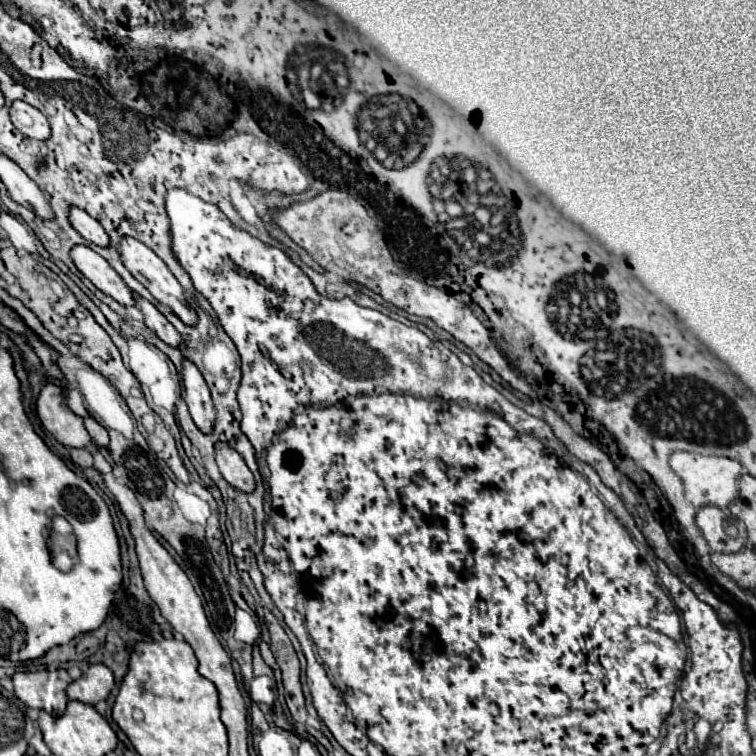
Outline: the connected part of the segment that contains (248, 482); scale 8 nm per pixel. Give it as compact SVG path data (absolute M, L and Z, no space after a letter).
M222 443L216 445L216 463L218 463L218 469L224 475L224 479L234 489L238 489L242 493L252 493L256 489L254 475L250 473L250 469L242 461L242 457L228 445L222 445Z

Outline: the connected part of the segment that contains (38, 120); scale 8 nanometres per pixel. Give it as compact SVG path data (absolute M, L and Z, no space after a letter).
M14 101L10 107L10 119L16 129L20 129L24 135L32 139L50 139L50 125L48 119L44 117L42 111L36 107L24 103L24 101Z

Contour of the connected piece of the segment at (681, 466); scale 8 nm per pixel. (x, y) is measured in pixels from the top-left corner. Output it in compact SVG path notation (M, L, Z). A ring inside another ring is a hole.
M676 451L670 457L670 467L684 481L686 499L690 503L694 503L694 507L718 505L720 509L726 509L738 495L738 479L742 475L742 465L734 459L716 457L716 455L688 453L688 451Z

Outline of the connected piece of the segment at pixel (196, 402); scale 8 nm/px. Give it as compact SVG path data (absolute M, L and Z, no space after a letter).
M184 361L184 387L186 387L186 403L196 427L202 433L212 433L216 421L212 395L198 367L190 361Z

